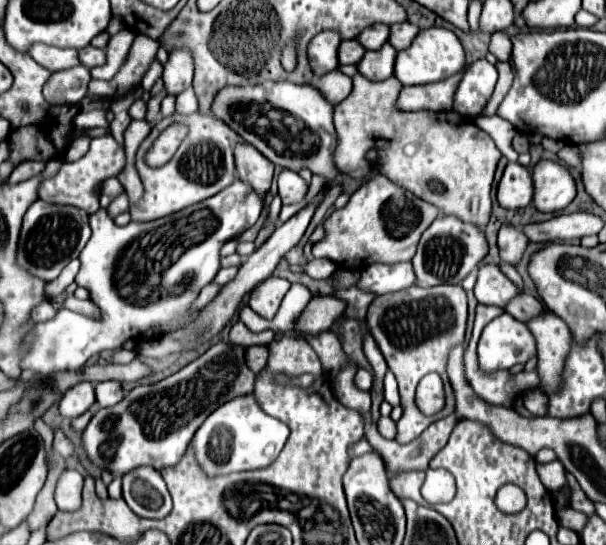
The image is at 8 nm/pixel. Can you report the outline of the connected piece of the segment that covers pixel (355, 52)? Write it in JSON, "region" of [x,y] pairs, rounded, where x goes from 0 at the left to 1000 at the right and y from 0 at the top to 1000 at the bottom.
{"region":[[[568,73],[558,84],[558,114],[561,117],[591,117],[591,110],[601,103],[601,88],[591,81],[591,73]]]}

